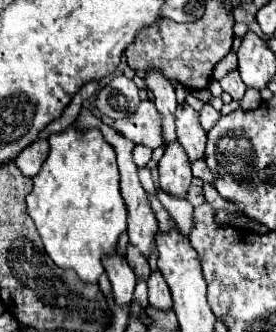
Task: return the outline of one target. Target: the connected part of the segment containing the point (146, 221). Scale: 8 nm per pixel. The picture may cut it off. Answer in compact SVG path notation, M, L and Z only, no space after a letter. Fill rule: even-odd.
M83 109L83 111L79 113L79 117L77 117L77 121L75 121L73 125L77 125L77 127L81 125L81 127L85 127L85 129L97 127L97 129L103 133L105 141L115 149L115 153L117 153L117 165L119 165L119 173L121 173L121 195L123 195L123 201L125 201L125 207L127 207L127 235L129 235L129 243L135 245L135 247L149 259L151 249L153 249L153 237L155 237L155 233L157 233L157 219L155 219L155 213L151 211L151 207L149 207L149 203L147 203L147 193L145 193L145 189L143 189L141 183L139 183L137 165L135 165L133 159L131 159L133 143L131 143L127 137L123 137L121 133L113 131L109 125L101 123L101 121L99 121L95 115L91 115L87 109Z

